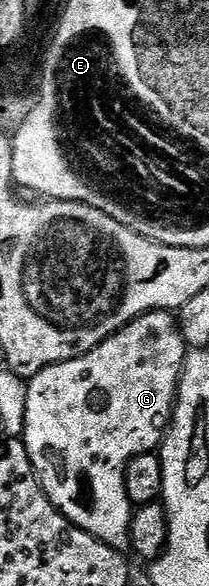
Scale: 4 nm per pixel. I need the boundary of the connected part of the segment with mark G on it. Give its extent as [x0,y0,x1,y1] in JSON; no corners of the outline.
[22,310,186,552]

